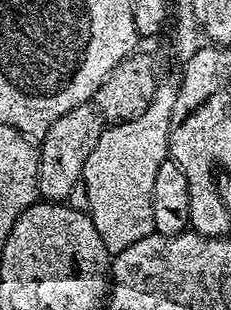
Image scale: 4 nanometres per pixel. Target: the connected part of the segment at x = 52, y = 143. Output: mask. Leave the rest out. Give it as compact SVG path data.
M85 105L70 109L39 140L40 172L38 173L39 198L50 203L64 203L81 186L86 169L86 161L90 153L102 137L106 128L106 120L95 106Z

